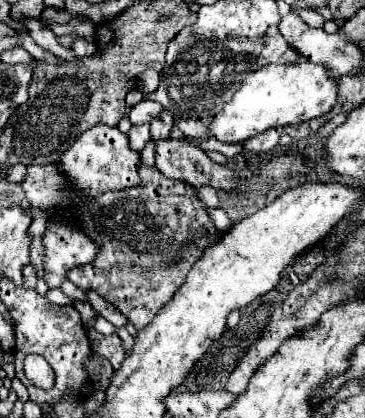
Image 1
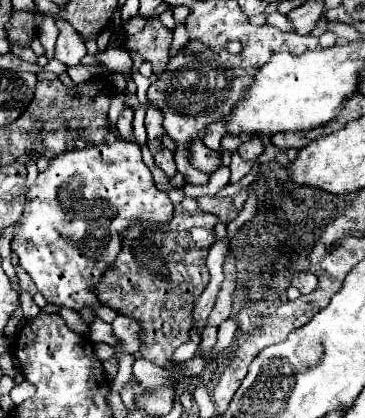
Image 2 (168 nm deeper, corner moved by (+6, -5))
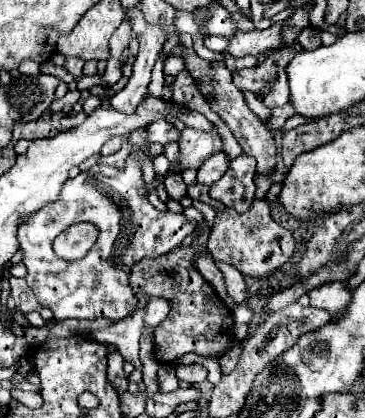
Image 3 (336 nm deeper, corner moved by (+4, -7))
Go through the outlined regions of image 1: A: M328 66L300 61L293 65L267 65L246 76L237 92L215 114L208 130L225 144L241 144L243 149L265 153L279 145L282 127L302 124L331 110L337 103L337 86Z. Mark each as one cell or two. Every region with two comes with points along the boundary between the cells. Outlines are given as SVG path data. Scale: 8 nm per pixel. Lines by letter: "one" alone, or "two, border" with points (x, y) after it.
A: two, border (280, 130), (277, 128), (266, 129), (250, 137), (242, 145)

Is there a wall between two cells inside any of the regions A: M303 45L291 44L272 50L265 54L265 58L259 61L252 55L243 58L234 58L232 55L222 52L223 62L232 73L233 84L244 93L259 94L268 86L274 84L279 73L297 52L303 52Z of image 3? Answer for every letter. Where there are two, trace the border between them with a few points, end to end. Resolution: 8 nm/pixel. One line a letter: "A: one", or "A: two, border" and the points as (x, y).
A: two, border (259, 61), (246, 68), (235, 70), (232, 73)

